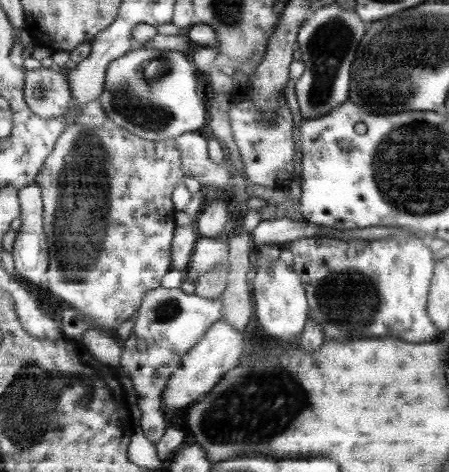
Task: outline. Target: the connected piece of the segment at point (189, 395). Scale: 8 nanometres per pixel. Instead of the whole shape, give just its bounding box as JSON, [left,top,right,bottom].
[163,320,246,409]

